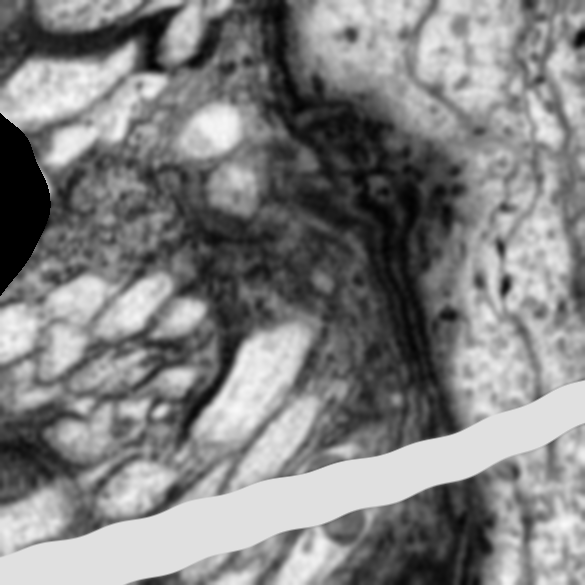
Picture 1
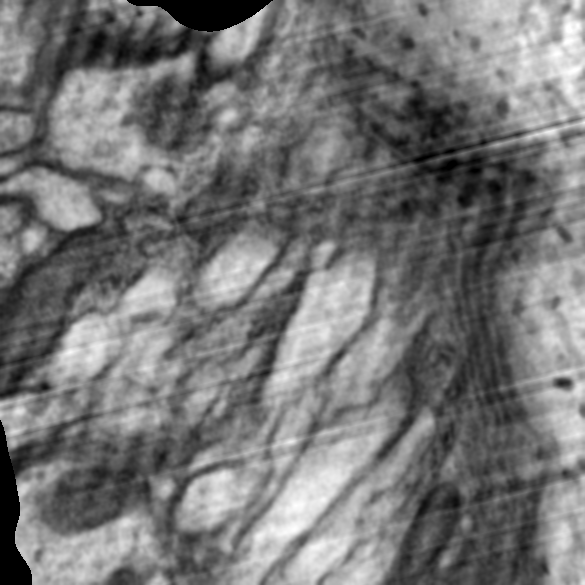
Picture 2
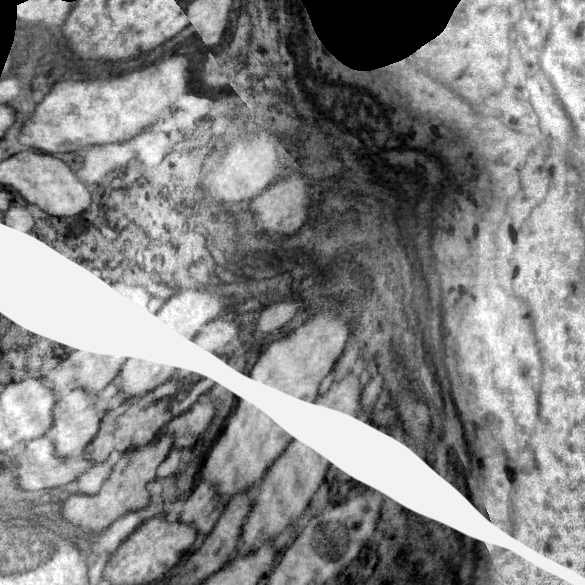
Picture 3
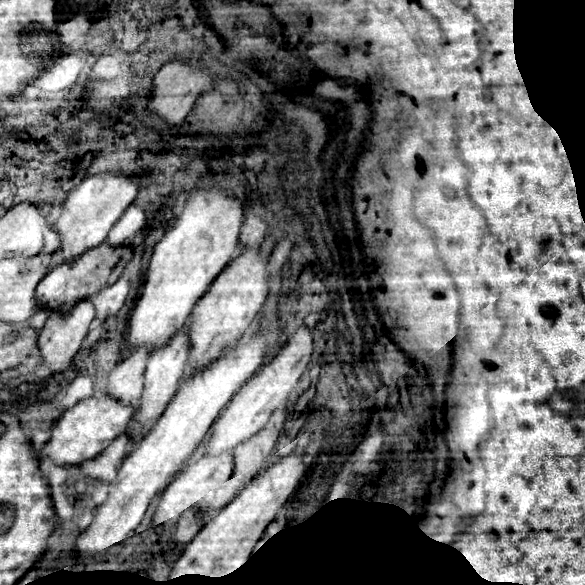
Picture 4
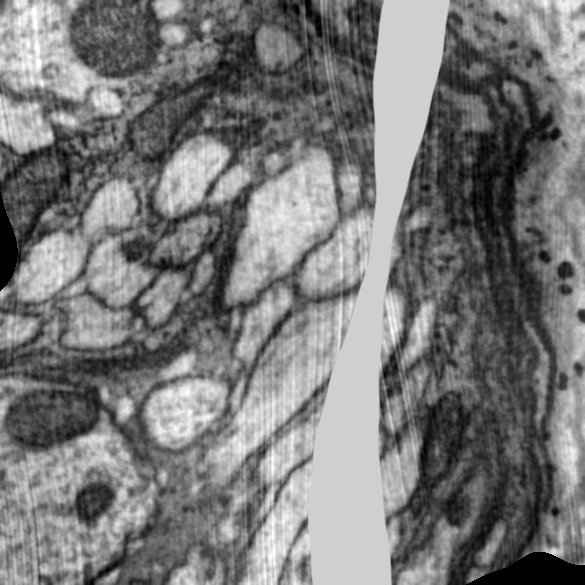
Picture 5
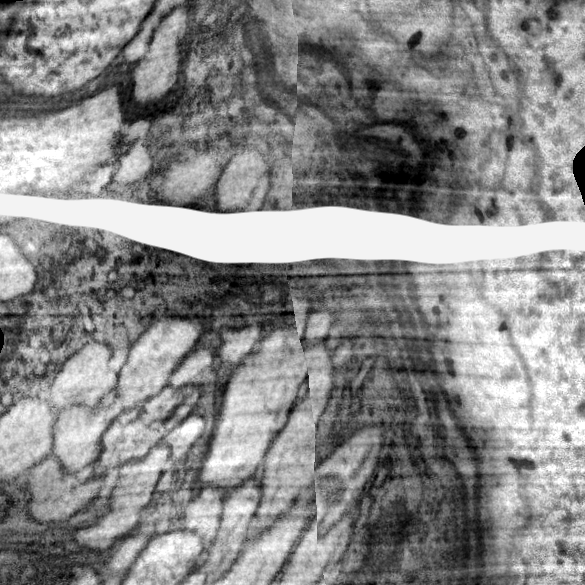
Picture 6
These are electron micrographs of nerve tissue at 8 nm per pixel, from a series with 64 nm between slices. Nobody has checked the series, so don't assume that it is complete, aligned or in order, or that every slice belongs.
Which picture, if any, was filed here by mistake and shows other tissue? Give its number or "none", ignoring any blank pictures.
none

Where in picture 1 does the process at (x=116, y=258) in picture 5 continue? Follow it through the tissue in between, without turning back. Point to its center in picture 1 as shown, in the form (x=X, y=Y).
(x=62, y=346)

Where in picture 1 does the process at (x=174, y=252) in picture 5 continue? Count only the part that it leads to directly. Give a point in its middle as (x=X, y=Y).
(x=111, y=371)

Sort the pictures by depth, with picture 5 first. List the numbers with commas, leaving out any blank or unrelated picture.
5, 2, 4, 6, 3, 1

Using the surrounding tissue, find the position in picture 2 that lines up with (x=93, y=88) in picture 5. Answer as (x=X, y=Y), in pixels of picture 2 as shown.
(x=150, y=169)

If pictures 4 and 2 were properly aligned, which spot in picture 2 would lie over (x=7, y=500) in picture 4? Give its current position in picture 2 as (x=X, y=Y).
(x=123, y=569)

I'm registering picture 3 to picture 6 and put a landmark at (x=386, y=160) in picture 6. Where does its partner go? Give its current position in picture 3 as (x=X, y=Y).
(x=425, y=178)

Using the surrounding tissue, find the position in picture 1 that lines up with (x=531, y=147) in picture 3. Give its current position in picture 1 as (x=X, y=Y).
(x=522, y=156)

